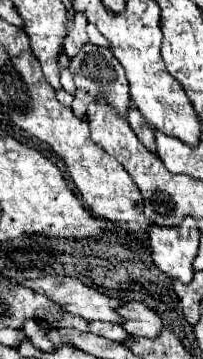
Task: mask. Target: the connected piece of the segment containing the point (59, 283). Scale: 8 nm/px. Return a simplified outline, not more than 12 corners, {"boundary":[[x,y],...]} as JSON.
{"boundary":[[75,278],[19,284],[45,294],[73,316],[121,322],[109,298]]}

